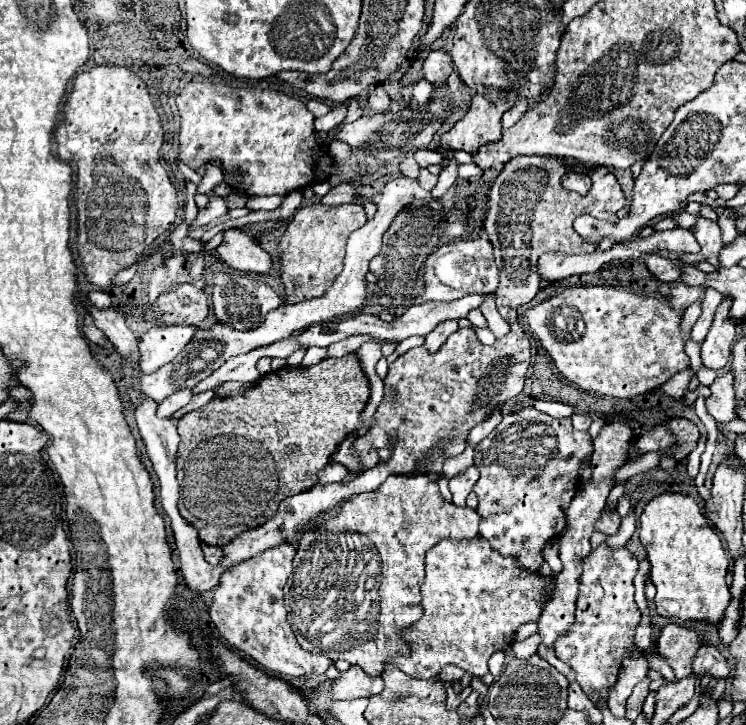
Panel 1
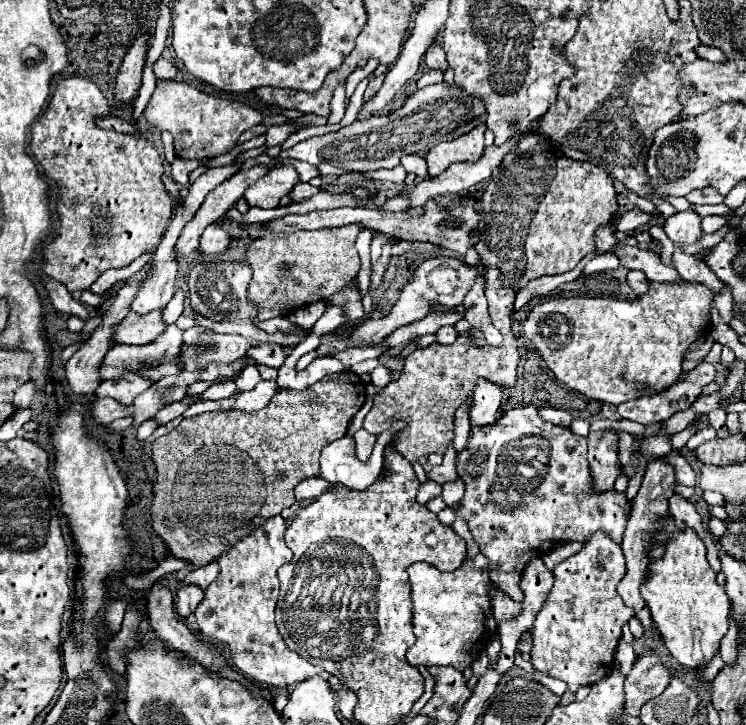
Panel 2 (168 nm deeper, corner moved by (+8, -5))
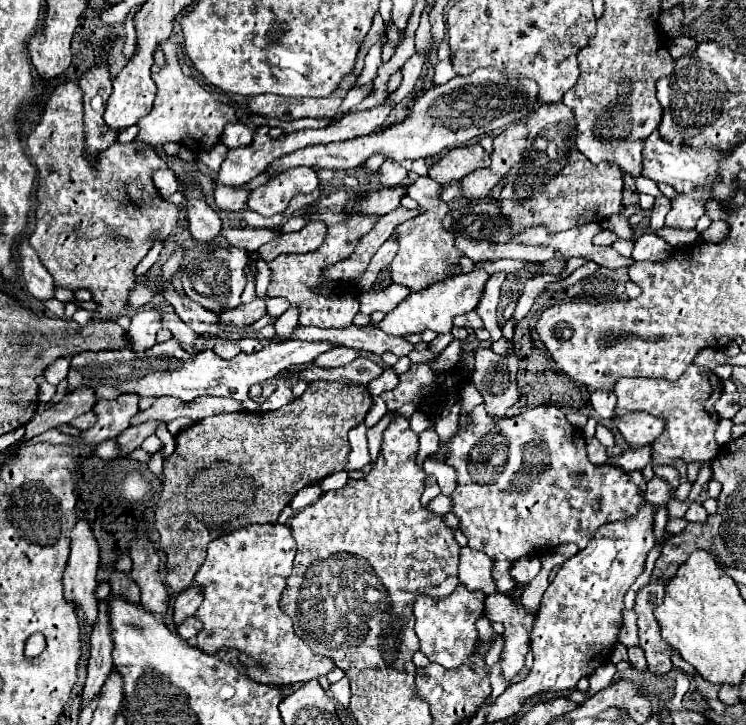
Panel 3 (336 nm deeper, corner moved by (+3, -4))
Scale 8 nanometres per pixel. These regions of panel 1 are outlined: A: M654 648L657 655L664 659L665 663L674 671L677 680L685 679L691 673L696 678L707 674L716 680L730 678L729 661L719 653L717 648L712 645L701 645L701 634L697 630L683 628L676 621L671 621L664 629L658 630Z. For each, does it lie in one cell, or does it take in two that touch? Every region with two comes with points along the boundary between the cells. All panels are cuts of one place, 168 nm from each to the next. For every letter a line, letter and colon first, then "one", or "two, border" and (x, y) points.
A: two, border (701, 645), (692, 656), (691, 672)

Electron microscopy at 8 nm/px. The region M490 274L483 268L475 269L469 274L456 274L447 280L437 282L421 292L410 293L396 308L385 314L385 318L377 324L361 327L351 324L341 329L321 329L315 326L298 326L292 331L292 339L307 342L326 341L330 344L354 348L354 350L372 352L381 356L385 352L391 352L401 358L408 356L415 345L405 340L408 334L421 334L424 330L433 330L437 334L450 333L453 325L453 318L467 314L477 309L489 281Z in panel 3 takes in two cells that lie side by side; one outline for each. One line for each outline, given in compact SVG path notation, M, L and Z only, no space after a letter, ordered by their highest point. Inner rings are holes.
M483 268L475 269L469 274L456 274L447 280L437 282L421 292L410 293L396 308L385 314L381 322L374 325L374 329L386 332L388 336L405 337L408 334L421 334L424 330L433 330L437 334L450 333L453 318L467 314L477 309L489 281L490 274Z
M351 324L341 329L321 329L315 326L297 325L292 331L292 339L307 342L326 341L358 351L372 352L379 356L385 352L391 352L399 358L408 356L415 349L415 345L407 342L405 337L388 336L386 332L374 329L374 325L361 327Z

